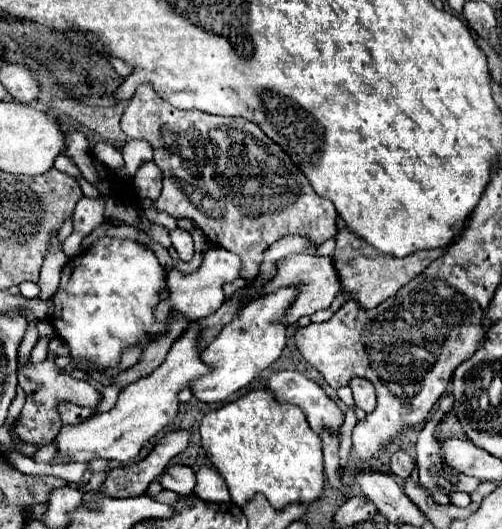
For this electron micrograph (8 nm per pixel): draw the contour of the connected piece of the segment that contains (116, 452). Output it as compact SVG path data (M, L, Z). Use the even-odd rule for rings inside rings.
M192 323L184 331L184 335L174 341L164 363L148 377L142 377L140 381L124 387L110 411L98 413L76 425L62 425L58 437L54 439L56 449L60 449L56 463L88 463L92 459L116 459L120 463L130 463L132 459L136 459L140 447L176 417L178 391L188 387L192 379L208 373L210 367L200 361L200 351L196 349L198 339L200 329Z

